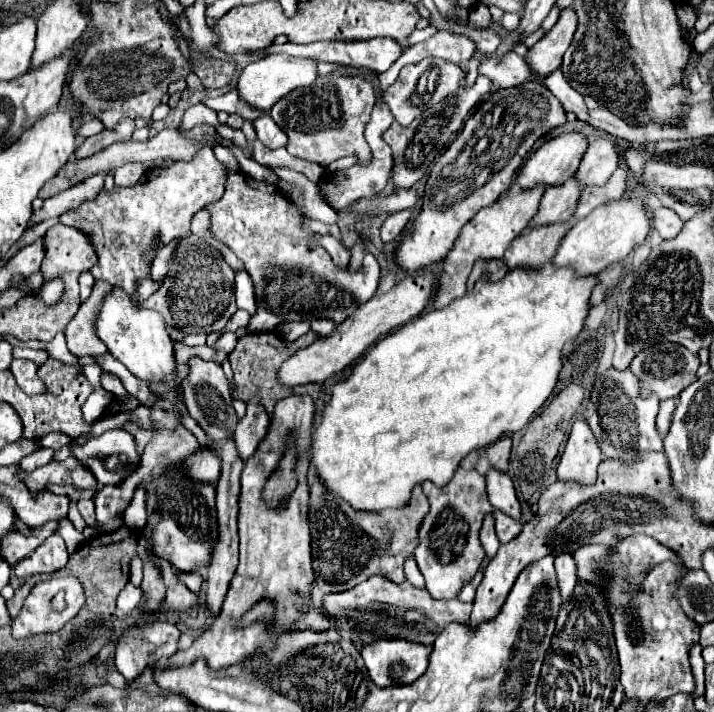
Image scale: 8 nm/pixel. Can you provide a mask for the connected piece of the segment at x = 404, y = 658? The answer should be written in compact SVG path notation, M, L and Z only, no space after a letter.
M375 640L363 646L361 656L365 660L371 680L381 686L401 686L415 682L429 664L433 646L409 642L409 640Z

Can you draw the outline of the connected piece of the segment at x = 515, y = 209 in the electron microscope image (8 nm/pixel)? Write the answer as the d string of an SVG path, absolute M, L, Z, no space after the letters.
M511 188L491 208L479 210L477 216L473 216L467 222L467 226L463 226L463 232L457 236L453 248L445 256L441 274L437 278L437 292L433 300L435 310L447 306L451 300L461 298L465 294L467 276L477 260L497 260L503 256L509 244L521 234L523 228L527 228L527 224L531 222L531 216L535 216L541 196L543 196L543 188L535 188L531 192L521 192L521 188Z

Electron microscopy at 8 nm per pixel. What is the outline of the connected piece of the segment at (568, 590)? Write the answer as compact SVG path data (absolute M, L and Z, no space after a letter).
M559 554L555 558L555 570L557 570L557 580L561 588L561 598L567 600L573 594L573 588L577 584L577 568L575 560L571 554Z

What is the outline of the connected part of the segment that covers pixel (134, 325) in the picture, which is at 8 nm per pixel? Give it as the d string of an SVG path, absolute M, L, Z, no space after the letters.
M113 286L109 294L105 294L103 304L95 316L95 334L107 346L109 354L127 366L131 374L137 378L149 380L153 390L159 394L159 400L151 408L151 420L155 428L175 428L179 426L179 418L173 410L175 398L181 396L181 386L173 382L175 378L175 350L173 342L167 334L165 320L155 310L145 310L137 304L133 294L127 294L123 288Z

